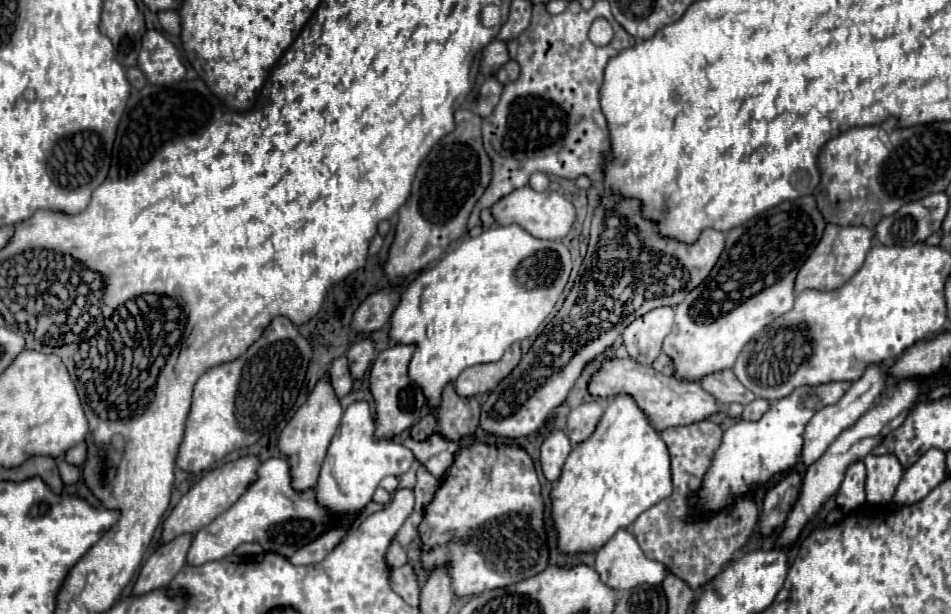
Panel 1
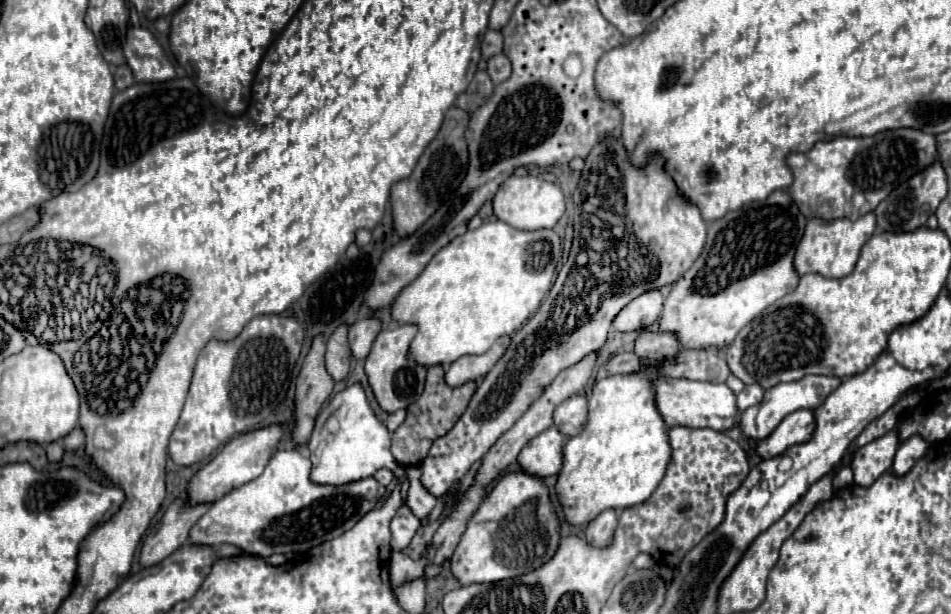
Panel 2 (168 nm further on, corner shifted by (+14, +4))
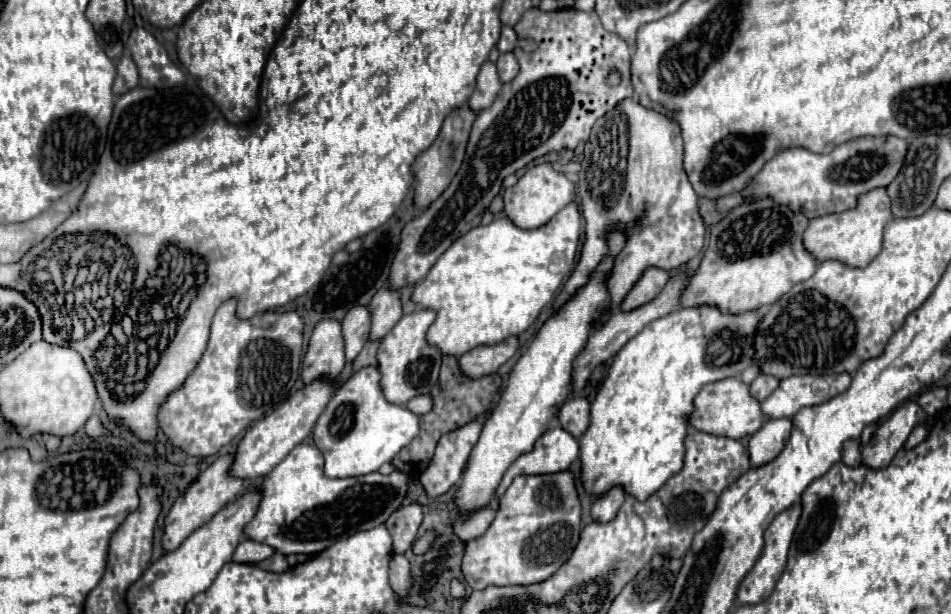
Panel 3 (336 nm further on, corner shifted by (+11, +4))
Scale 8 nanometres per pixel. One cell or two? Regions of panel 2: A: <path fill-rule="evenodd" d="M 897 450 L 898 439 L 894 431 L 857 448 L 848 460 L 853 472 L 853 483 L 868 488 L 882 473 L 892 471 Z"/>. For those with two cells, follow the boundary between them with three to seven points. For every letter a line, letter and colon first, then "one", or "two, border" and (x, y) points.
A: one

